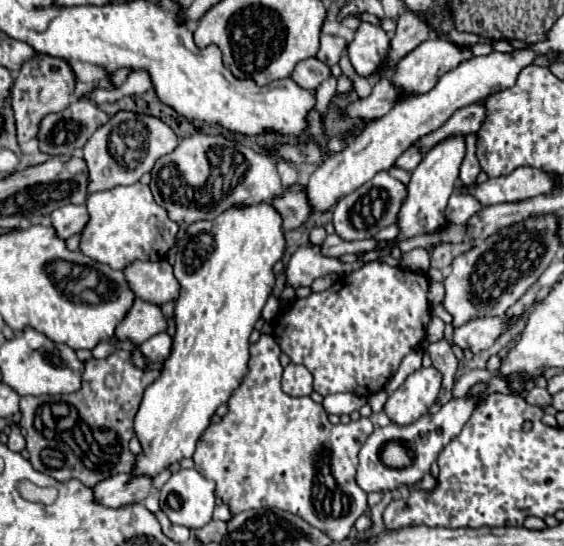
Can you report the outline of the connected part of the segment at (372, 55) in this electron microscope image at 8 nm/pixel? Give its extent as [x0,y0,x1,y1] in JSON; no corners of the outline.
[346,22,390,76]

